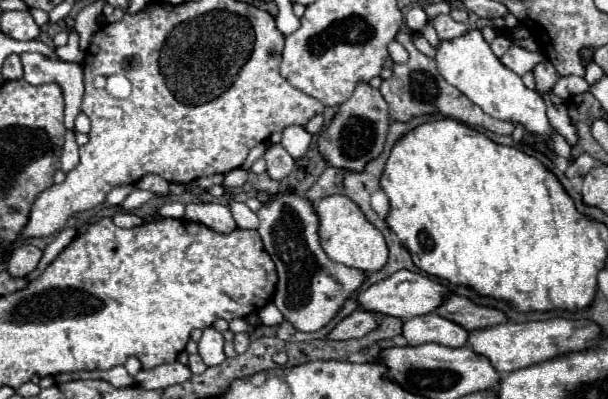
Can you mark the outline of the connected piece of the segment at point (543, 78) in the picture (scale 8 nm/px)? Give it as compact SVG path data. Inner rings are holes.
M542 60L538 66L534 66L532 72L534 72L534 78L536 78L536 92L552 90L556 80L560 78L550 60Z

